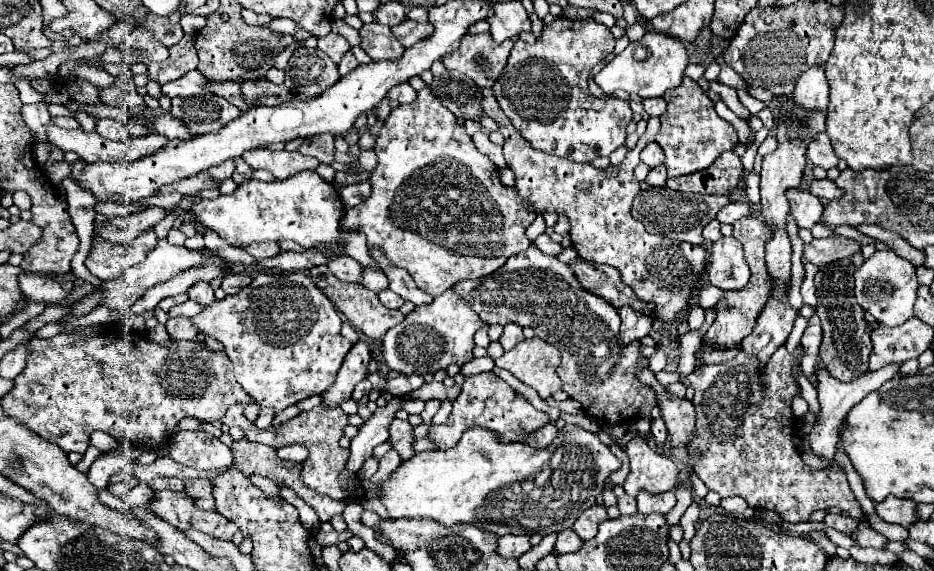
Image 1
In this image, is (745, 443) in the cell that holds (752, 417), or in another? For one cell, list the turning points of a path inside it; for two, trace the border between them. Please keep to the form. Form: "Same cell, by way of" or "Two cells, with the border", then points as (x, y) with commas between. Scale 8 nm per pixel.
Same cell, by way of (746, 428)

